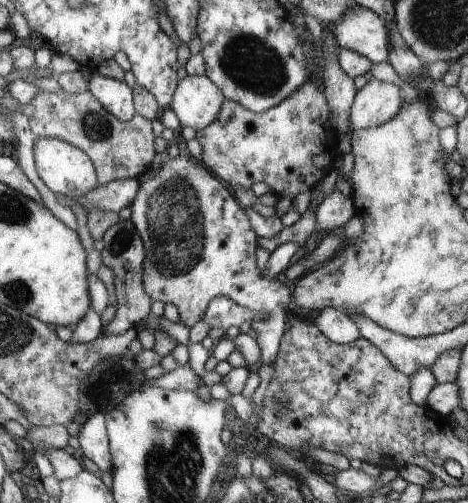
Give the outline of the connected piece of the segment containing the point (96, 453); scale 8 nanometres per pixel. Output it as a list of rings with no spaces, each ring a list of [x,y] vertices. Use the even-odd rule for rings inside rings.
[[[104,413],[93,414],[81,428],[77,428],[75,436],[80,444],[78,456],[93,460],[101,475],[109,474],[112,458]]]

